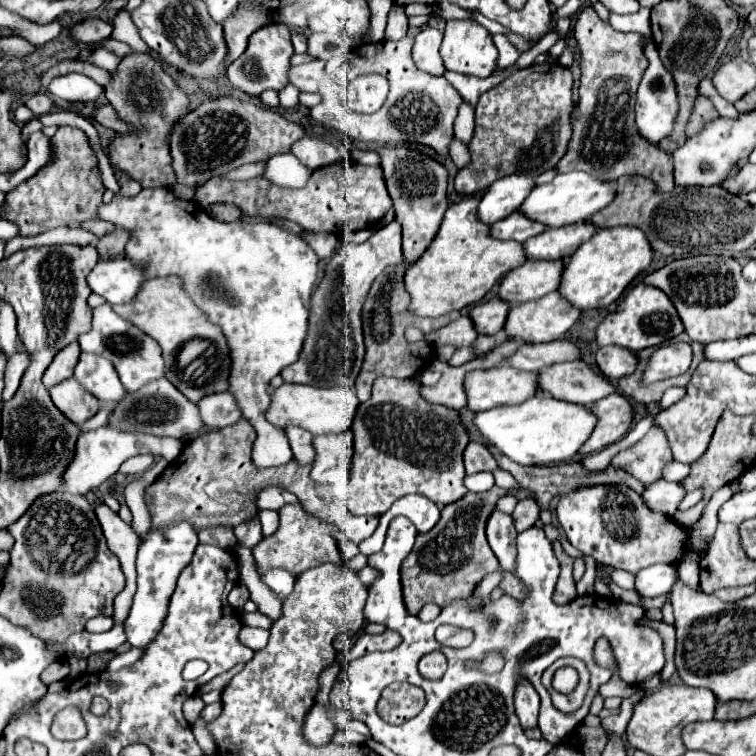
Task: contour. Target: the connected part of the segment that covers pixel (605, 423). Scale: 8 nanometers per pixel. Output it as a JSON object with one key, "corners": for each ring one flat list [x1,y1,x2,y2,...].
{"corners":[[612,393,596,401,596,405,588,407,588,411,596,413,598,423,596,429,592,431,592,437,588,437,588,441,580,447,578,455,596,453,602,447,608,447,610,443,616,443,630,431,632,407,620,393]]}

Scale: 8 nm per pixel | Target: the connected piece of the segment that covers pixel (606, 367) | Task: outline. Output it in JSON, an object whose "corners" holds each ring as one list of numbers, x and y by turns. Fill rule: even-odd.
{"corners":[[616,345,610,347,600,347,596,351,596,365,600,373,608,379,620,379,626,377,636,369,636,357,628,349,620,349]]}

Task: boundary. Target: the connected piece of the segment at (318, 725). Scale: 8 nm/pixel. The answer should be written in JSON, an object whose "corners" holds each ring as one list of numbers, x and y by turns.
{"corners":[[314,705,310,709,310,713,306,715,304,719,304,725,302,725,302,733,304,733,304,739,308,741,308,745,326,745,330,743,332,735,336,733,334,725,328,721,328,711,326,711,326,705]]}

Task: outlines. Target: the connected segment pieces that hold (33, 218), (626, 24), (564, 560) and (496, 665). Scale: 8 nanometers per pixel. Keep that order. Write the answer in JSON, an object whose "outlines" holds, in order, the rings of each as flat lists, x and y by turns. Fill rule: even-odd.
{"outlines":[[[58,127,52,137,56,147,56,159,40,169,32,179,10,191,4,201,2,219,18,225,18,235,34,237,60,225,78,225,96,217,96,209,102,205,106,187,102,185,100,169,88,137,76,127]],[[640,7,638,13,632,15,616,15,610,13,610,25,616,27,618,31,638,31,640,35,652,35,650,33,650,9,648,7]],[[552,541,552,547,554,547,554,553,560,561,560,575,558,575,558,583,556,583,556,591,554,591,554,601,558,605,566,605,576,597,576,583,572,579,574,559,566,555,560,541]],[[488,653,488,657,478,667,484,669,484,671,488,671,488,673,494,673,494,671,500,671,504,667,504,659,498,653]]]}

